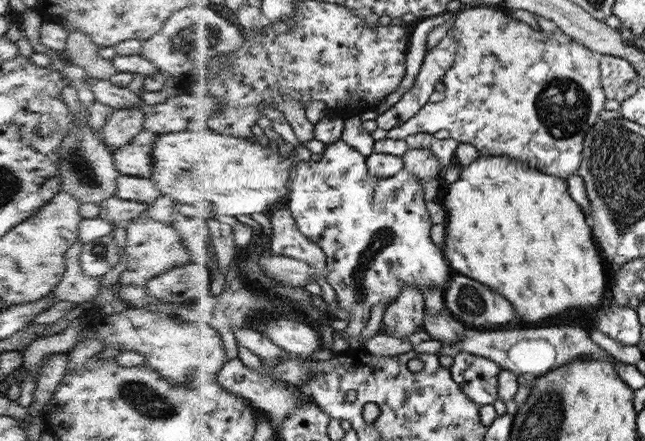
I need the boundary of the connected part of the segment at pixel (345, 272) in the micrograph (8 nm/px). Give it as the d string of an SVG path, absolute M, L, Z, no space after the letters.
M340 140L328 145L322 160L301 160L297 163L290 172L290 179L289 188L291 192L288 203L290 204L290 209L292 209L294 215L296 215L296 221L298 221L298 225L300 225L299 229L305 235L308 235L310 239L314 240L314 242L318 242L318 244L324 248L324 251L328 253L328 266L332 269L332 274L328 276L327 281L330 282L332 287L336 290L336 294L338 295L338 306L350 312L350 320L345 329L349 335L348 341L352 339L363 339L362 331L365 330L366 324L368 323L370 316L372 316L374 306L380 304L380 302L392 304L392 302L396 301L396 299L404 293L404 287L416 285L416 287L420 287L420 289L424 291L424 294L426 294L426 291L428 291L430 287L436 287L436 285L444 287L444 282L448 280L448 272L450 272L450 270L448 270L448 264L446 264L446 260L444 260L445 252L443 245L436 245L434 244L434 240L432 240L433 222L431 212L429 211L429 204L426 202L426 188L422 186L420 178L416 178L415 173L410 172L408 169L404 169L400 174L393 176L392 178L384 179L383 177L376 177L369 168L366 155L350 146L350 144L347 144L344 140Z

